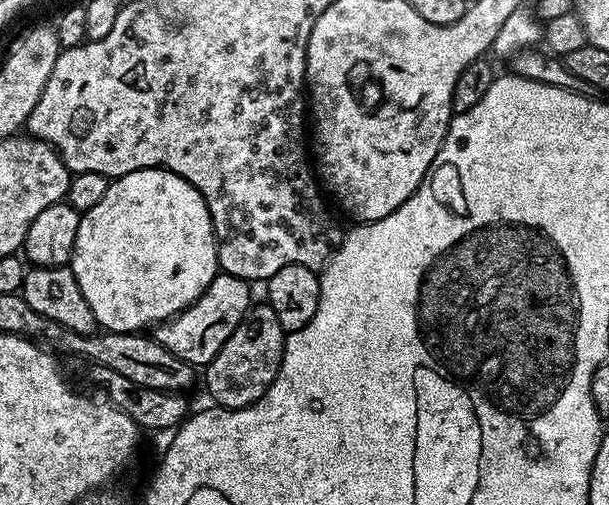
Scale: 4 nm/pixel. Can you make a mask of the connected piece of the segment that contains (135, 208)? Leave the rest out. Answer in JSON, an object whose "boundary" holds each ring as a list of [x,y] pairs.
{"boundary":[[[146,168],[112,179],[105,190],[105,198],[101,198],[101,202],[97,202],[97,206],[93,206],[93,210],[80,215],[75,252],[71,256],[69,267],[77,278],[77,286],[81,286],[81,294],[85,294],[85,302],[89,302],[89,310],[93,310],[96,325],[100,329],[109,332],[139,332],[146,329],[143,328],[146,324],[154,326],[161,320],[168,320],[170,316],[175,316],[182,308],[190,306],[209,286],[209,282],[213,282],[213,278],[221,271],[219,255],[215,249],[216,243],[211,215],[203,195],[188,180],[168,172],[165,168]]]}

